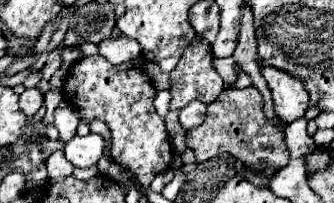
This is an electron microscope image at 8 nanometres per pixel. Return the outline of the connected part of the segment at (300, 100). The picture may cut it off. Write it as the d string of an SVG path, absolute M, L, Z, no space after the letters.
M262 67L262 75L272 91L274 111L278 119L282 119L284 123L300 119L308 109L308 91L304 89L304 85L296 77L290 77L280 69Z

